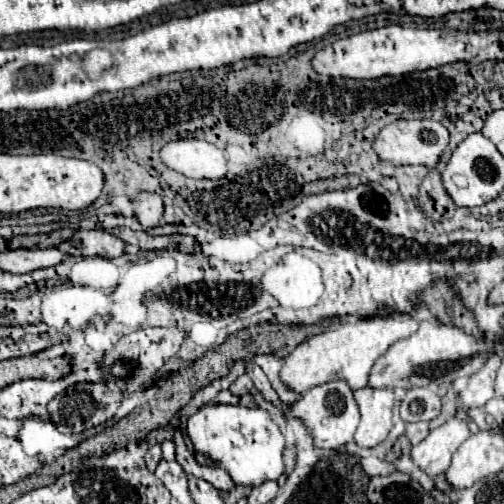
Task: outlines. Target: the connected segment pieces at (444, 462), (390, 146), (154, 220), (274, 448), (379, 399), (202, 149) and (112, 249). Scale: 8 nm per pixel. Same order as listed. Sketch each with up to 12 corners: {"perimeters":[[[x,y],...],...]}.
{"perimeters":[[[454,416],[412,448],[430,478],[446,472],[472,432]],[[396,120],[372,142],[392,166],[436,166],[448,130],[436,120]],[[140,192],[134,212],[144,228],[158,226],[164,212],[156,192]],[[204,404],[194,450],[234,484],[284,472],[284,436],[264,408]],[[354,392],[362,414],[354,440],[378,446],[392,428],[394,392]],[[172,140],[162,162],[188,178],[222,178],[226,158],[206,140]],[[78,230],[58,246],[70,256],[124,254],[124,242],[106,230]]]}

